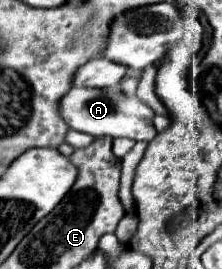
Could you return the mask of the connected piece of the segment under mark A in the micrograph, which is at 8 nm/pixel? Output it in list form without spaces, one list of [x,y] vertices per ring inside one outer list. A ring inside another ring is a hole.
[[[71,87],[67,95],[59,101],[59,115],[63,121],[81,133],[89,133],[93,137],[127,137],[133,141],[151,141],[151,121],[153,111],[143,105],[137,97],[127,97],[113,89],[87,89],[87,87]]]

